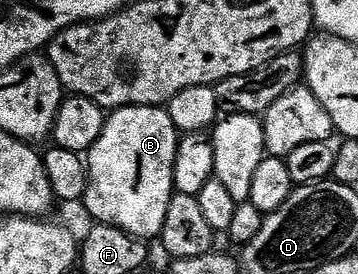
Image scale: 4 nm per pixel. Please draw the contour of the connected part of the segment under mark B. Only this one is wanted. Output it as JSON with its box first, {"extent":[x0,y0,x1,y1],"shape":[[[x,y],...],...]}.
{"extent":[82,105,178,238],"shape":[[[128,105],[107,114],[104,130],[86,154],[88,186],[82,198],[82,205],[88,208],[93,222],[113,225],[135,237],[159,238],[166,223],[166,207],[174,192],[174,159],[178,131],[170,119],[167,108],[155,105]]]}

